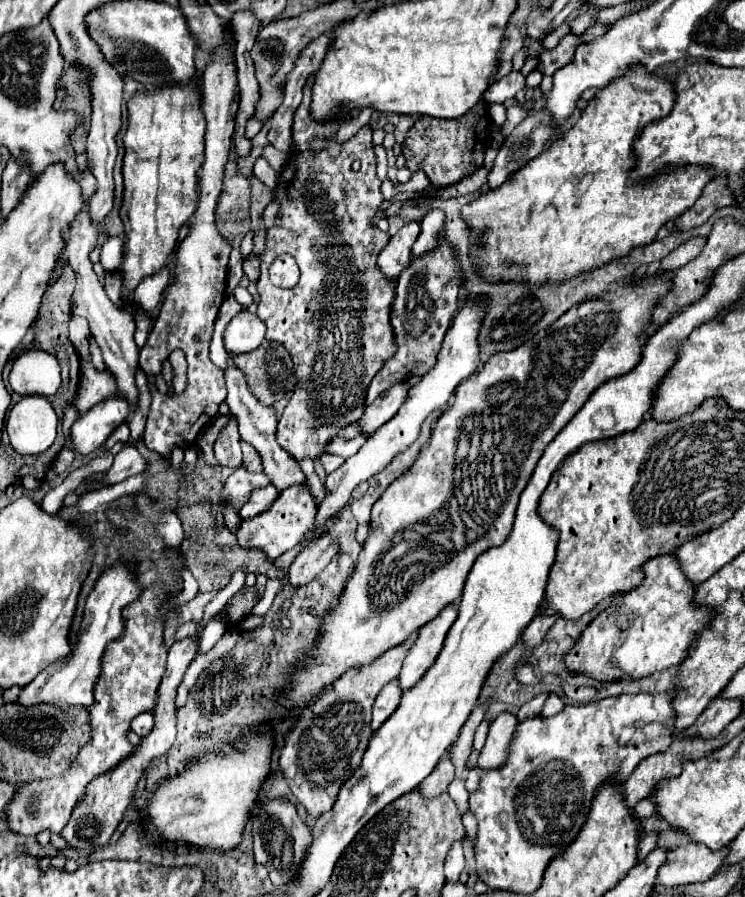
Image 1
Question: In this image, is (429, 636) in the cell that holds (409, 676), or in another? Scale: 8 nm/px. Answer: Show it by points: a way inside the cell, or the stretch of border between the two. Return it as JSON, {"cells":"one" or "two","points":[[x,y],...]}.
{"cells":"one","points":[[419,655]]}

